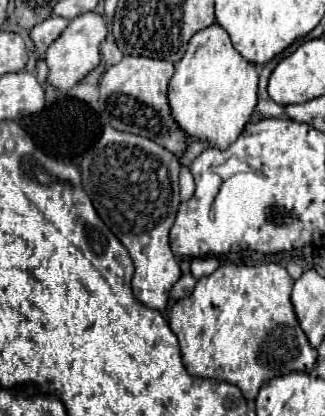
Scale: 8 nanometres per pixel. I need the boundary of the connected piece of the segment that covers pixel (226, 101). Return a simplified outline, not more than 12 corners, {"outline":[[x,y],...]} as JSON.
{"outline":[[218,24],[196,32],[168,84],[188,142],[226,150],[258,92]]}

